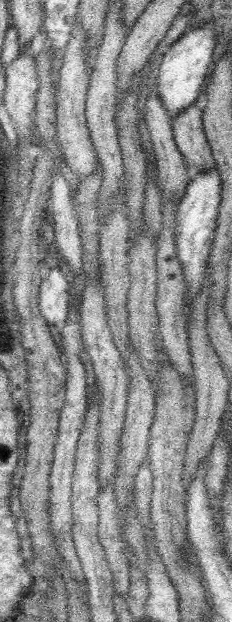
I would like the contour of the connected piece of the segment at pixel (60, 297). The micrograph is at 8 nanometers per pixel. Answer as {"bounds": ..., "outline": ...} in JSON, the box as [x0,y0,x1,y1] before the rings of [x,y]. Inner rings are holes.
{"bounds":[36,263,69,326],"outline":[[[55,263],[41,278],[36,302],[47,325],[60,326],[66,320],[69,310],[68,281]]]}

